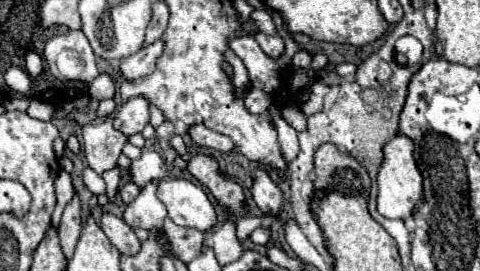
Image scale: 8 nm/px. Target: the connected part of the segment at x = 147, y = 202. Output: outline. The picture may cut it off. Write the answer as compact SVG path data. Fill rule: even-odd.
M149 183L137 195L137 199L127 205L127 209L123 213L123 221L131 229L147 229L147 231L151 231L153 227L157 227L157 229L163 227L163 221L167 217L167 209L157 199L155 191L157 191L157 183Z

